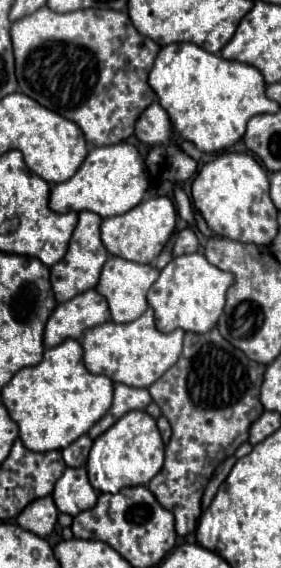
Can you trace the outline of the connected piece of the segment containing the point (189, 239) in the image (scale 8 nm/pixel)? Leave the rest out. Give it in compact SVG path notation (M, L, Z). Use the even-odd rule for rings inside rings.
M185 228L185 230L181 230L177 234L177 240L173 244L173 258L183 256L183 254L191 254L191 252L197 252L197 246L199 246L199 242L197 242L195 232L189 230L189 228Z

